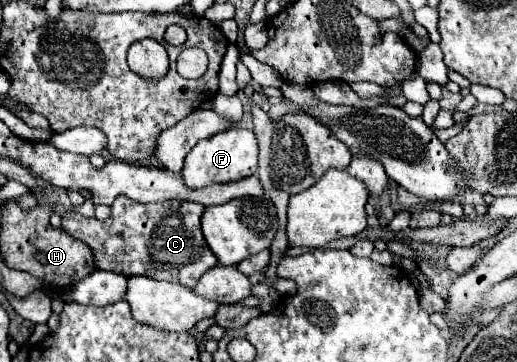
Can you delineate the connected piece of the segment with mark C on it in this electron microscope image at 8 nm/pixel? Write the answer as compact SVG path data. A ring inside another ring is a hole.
M118 196L112 204L112 216L108 220L102 222L96 218L86 218L78 212L66 212L62 216L62 228L92 248L98 270L112 270L124 276L140 274L194 288L200 276L218 264L200 232L202 212L204 206L194 202L166 200L156 204L140 204L126 196Z

